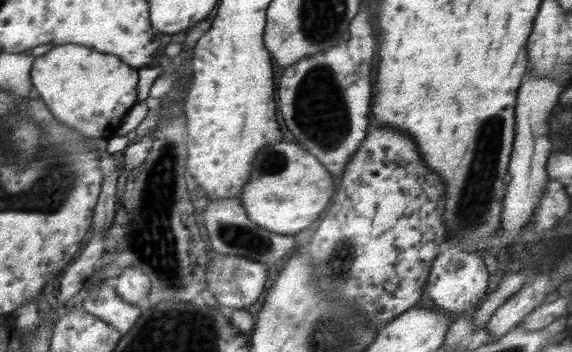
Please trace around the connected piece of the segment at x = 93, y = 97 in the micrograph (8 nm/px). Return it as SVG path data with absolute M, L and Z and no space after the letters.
M65 44L52 48L47 53L37 56L33 60L30 71L32 87L39 92L43 102L71 129L77 129L81 136L98 140L99 138L110 139L116 136L115 131L120 129L119 121L125 117L125 113L133 107L131 103L137 101L137 71L127 65L122 58L113 54L106 54L99 50L77 44Z

